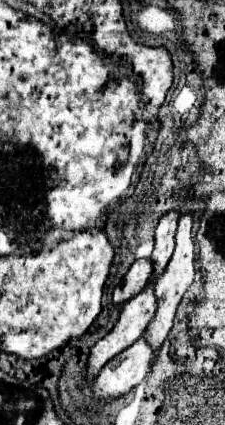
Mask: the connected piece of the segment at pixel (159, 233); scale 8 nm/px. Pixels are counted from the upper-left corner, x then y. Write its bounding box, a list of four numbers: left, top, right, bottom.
[150,211,178,283]

